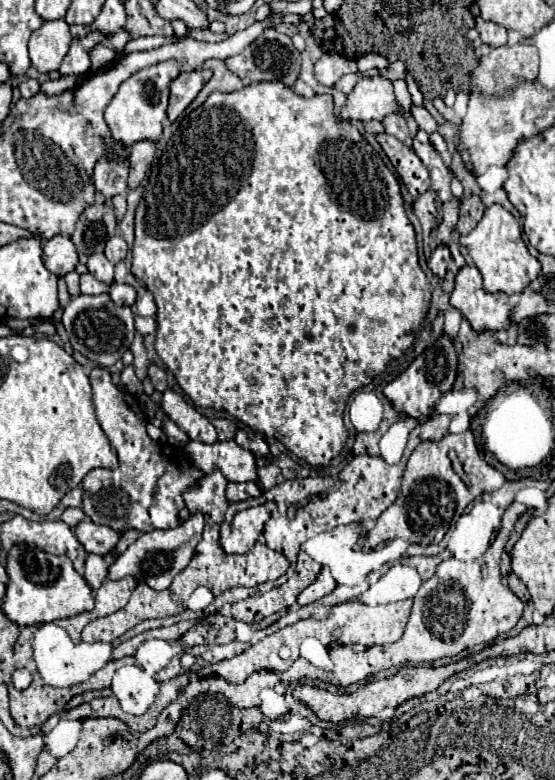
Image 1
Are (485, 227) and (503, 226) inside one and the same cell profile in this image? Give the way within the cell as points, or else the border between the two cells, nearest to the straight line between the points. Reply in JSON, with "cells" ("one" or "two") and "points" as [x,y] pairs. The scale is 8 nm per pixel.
{"cells":"one","points":[[495,225],[498,238],[503,231]]}

